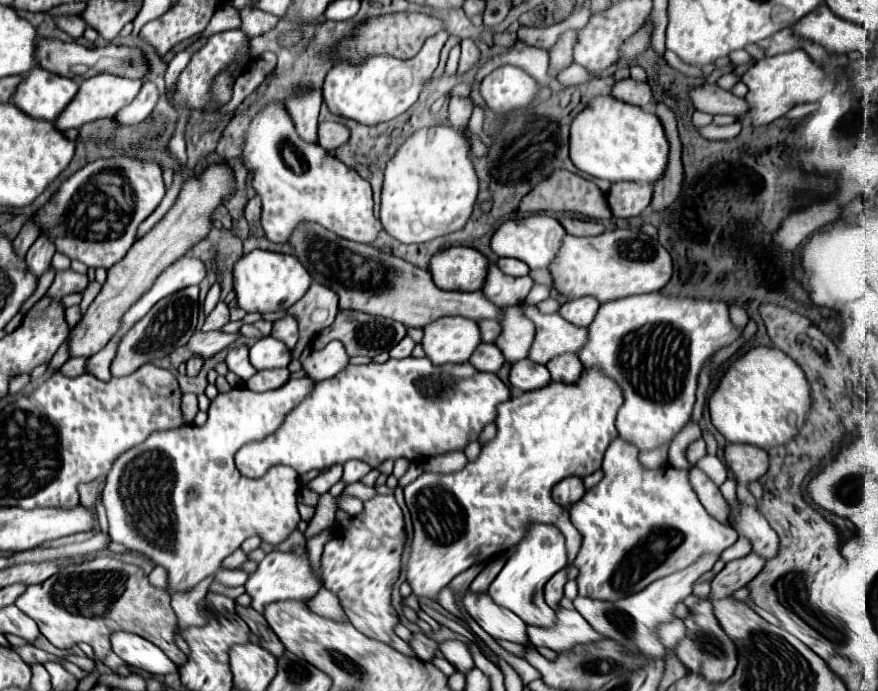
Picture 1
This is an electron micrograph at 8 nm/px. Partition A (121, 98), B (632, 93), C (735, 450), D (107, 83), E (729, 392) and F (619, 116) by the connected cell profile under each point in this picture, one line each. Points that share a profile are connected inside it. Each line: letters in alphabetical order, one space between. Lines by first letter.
A D
B
C
E
F

